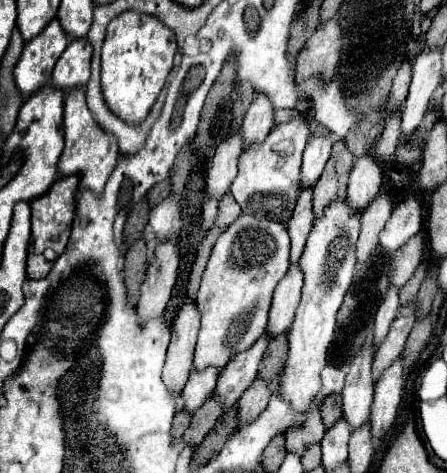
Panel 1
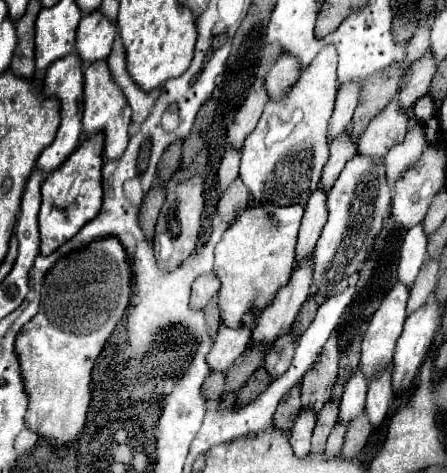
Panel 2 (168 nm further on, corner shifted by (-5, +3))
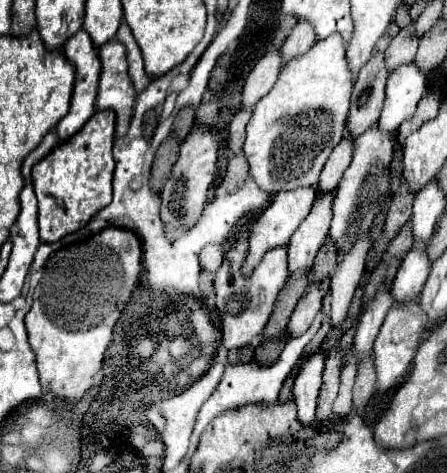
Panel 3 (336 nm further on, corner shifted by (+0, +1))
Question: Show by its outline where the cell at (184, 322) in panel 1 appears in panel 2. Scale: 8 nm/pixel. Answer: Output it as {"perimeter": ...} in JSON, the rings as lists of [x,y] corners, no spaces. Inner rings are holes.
{"perimeter":[[[204,274],[198,276],[192,284],[192,298],[190,298],[190,308],[194,312],[204,310],[204,306],[218,294],[220,290],[220,282],[214,274]]]}

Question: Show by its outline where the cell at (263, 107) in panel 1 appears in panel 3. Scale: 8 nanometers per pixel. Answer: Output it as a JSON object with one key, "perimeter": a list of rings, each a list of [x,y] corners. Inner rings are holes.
{"perimeter":[[[299,22],[291,34],[287,36],[285,44],[283,44],[283,64],[287,64],[291,58],[307,52],[313,44],[317,42],[317,36],[315,36],[315,30],[309,22]]]}

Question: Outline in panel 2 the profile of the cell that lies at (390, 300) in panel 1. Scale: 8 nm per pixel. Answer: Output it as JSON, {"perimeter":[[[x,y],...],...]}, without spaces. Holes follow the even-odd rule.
{"perimeter":[[[422,224],[410,228],[406,232],[402,250],[400,250],[400,262],[398,262],[398,280],[402,284],[414,284],[420,266],[424,264],[426,256],[426,236],[422,230]]]}

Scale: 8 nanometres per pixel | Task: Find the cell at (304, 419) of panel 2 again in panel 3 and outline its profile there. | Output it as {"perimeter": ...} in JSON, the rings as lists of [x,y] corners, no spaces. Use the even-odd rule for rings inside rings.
{"perimeter":[[[319,348],[311,356],[307,356],[301,362],[299,374],[295,378],[293,386],[293,398],[297,404],[297,416],[301,424],[309,426],[315,420],[315,408],[317,408],[317,396],[321,388],[321,374],[325,368],[325,350]]]}

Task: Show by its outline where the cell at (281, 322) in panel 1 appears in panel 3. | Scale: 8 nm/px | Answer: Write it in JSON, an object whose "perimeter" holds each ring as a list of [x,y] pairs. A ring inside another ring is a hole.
{"perimeter":[[[343,138],[337,148],[333,150],[333,154],[329,156],[323,172],[321,172],[321,180],[319,180],[319,192],[323,190],[333,190],[337,186],[337,182],[341,180],[341,174],[345,172],[345,168],[349,166],[349,160],[353,158],[353,146],[355,142],[349,142],[349,138]]]}

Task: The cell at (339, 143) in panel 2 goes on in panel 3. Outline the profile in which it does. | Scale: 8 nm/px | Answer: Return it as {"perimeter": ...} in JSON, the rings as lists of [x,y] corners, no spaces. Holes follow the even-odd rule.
{"perimeter":[[[377,50],[373,58],[361,68],[353,94],[351,94],[351,110],[349,110],[349,134],[359,138],[369,126],[373,126],[381,114],[381,106],[385,102],[385,82],[389,78],[389,70],[385,66],[383,50]]]}

